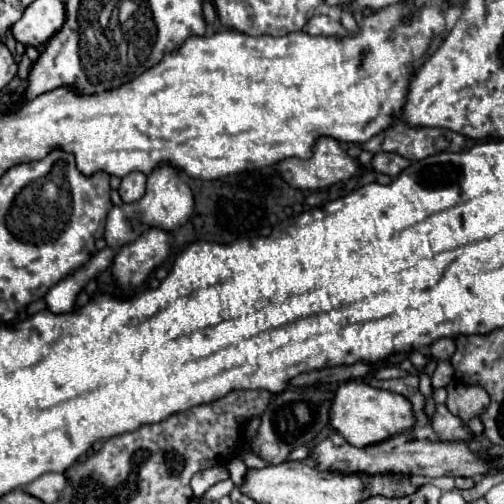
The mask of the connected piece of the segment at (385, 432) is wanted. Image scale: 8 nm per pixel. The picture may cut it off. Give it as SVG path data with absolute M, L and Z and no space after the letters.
M348 380L338 386L336 398L332 400L332 414L328 420L328 426L334 432L342 434L346 438L346 442L356 448L364 448L364 446L382 442L386 438L394 436L396 432L414 434L414 424L416 424L416 420L412 414L412 406L404 396L388 392L388 390L372 388L372 386L368 386L364 382L356 382L356 380Z

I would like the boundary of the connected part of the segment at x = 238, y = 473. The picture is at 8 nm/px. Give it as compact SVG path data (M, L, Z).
M234 458L230 464L228 464L228 472L230 472L230 478L234 480L236 486L242 486L244 484L244 474L246 474L246 464L240 460L240 458Z

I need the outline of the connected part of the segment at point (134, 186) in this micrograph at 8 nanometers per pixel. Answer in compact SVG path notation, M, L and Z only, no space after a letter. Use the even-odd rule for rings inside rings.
M130 172L122 178L118 192L120 192L120 198L124 202L136 202L144 196L144 190L146 190L146 174Z

